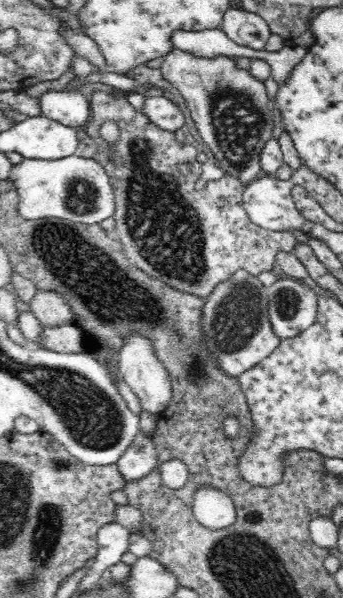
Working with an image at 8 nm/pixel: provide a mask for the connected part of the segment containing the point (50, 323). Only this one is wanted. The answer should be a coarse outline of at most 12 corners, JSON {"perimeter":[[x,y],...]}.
{"perimeter":[[53,291],[27,304],[43,327],[72,322],[71,307]]}

